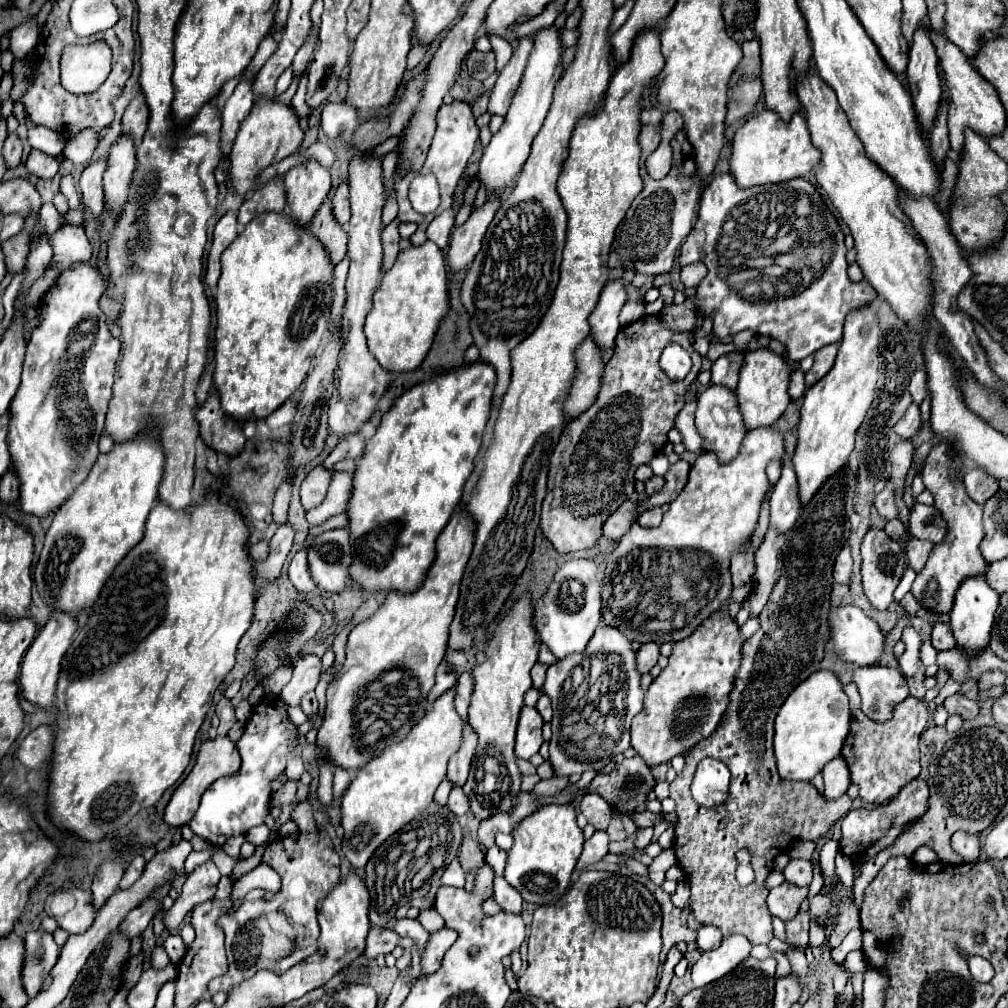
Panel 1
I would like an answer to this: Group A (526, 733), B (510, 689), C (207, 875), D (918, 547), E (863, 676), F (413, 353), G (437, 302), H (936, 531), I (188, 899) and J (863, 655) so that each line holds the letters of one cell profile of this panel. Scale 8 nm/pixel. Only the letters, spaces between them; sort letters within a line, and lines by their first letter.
A
B
C I
D
E
F G
H
J

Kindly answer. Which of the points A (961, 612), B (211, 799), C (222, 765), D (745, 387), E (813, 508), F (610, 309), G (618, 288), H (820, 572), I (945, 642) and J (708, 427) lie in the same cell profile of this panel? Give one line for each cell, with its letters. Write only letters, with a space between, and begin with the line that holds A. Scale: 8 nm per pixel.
A
B
C
D
E H
F G
I
J

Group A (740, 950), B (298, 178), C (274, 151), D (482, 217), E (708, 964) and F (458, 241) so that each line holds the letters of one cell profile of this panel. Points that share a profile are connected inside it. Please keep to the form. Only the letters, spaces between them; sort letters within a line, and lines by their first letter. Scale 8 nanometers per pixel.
A E
B
C
D F

